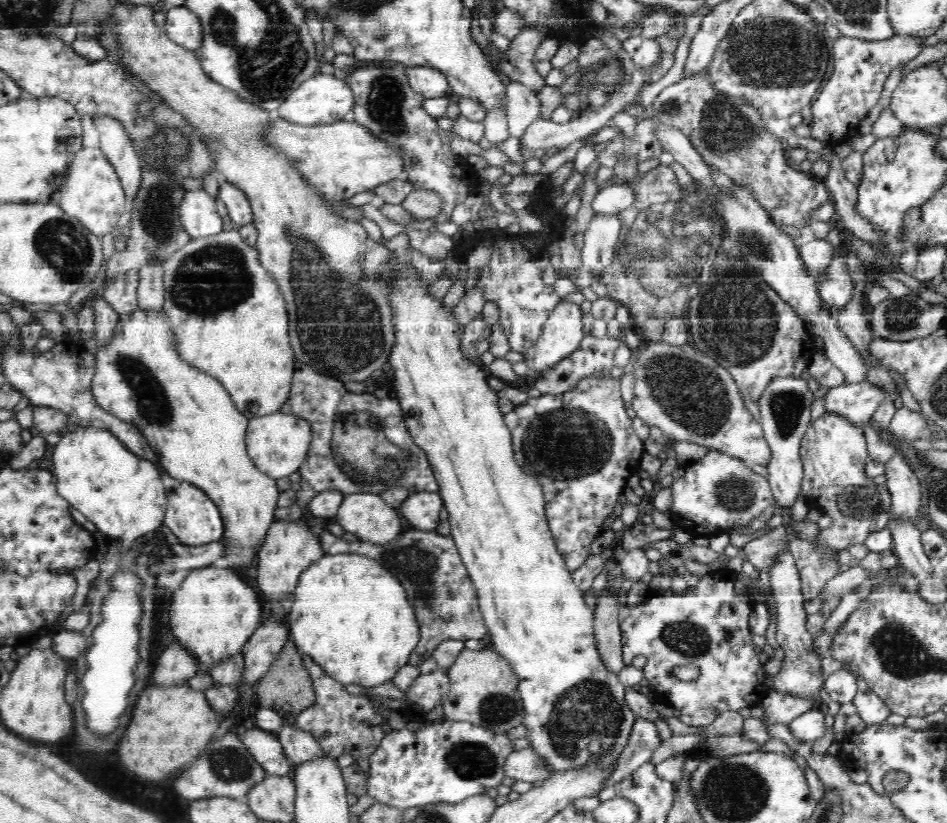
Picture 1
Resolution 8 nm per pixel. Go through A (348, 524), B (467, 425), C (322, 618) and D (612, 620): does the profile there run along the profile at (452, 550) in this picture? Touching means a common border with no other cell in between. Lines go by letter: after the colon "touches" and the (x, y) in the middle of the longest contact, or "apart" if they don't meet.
A: touches (379, 541)
B: touches (472, 584)
C: touches (399, 583)
D: apart

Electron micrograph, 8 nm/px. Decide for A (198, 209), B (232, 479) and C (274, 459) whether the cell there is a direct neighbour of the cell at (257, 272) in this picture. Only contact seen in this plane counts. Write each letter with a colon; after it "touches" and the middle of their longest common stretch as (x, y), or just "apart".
A: touches (207, 235)
B: touches (202, 369)
C: touches (264, 415)

